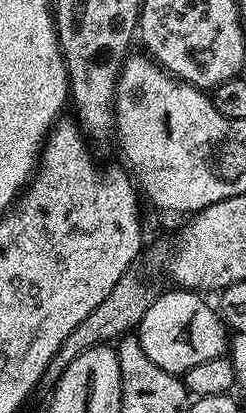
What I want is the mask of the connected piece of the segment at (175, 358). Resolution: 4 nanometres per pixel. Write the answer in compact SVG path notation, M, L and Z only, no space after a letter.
M173 289L159 294L152 301L148 313L138 322L136 334L144 353L156 361L160 369L176 376L185 375L192 365L212 361L212 357L226 355L228 351L228 331L221 314L205 303L197 291Z

